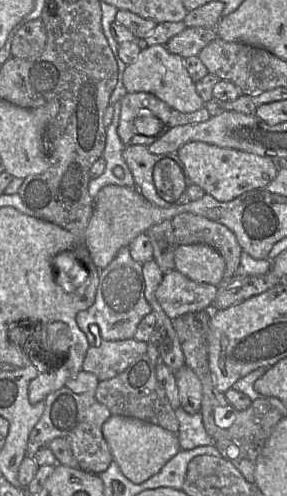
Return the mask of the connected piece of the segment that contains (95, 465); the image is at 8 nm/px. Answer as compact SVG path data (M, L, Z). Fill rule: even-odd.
M67 387L50 393L44 402L44 412L28 438L27 457L32 458L39 449L47 447L50 441L63 437L69 442L80 469L97 475L106 471L113 461L112 453L102 433L103 424L112 416L109 409L94 396L76 394Z

